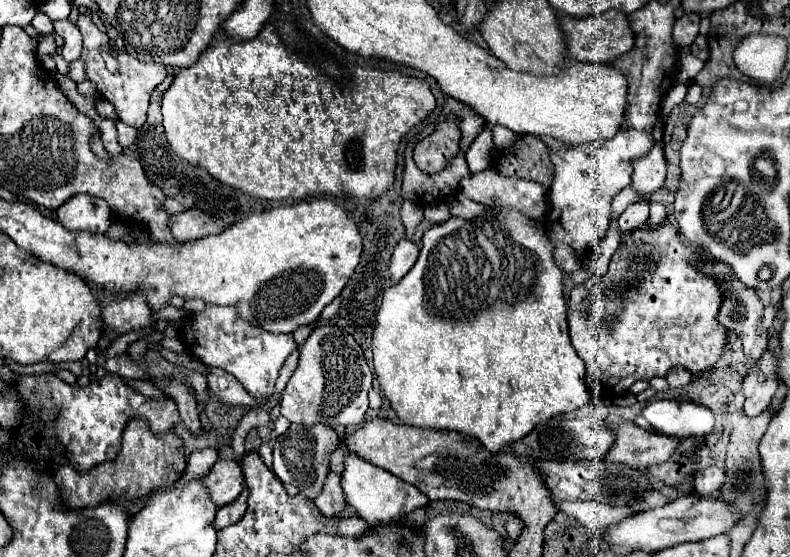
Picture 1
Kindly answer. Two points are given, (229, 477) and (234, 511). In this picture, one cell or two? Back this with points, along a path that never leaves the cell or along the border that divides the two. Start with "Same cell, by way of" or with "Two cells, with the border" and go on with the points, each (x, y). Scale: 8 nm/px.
Two cells, with the border (219, 507), (227, 506), (228, 504), (230, 504), (231, 501), (237, 500), (240, 497), (240, 494), (242, 494), (242, 492), (244, 491), (245, 484)

